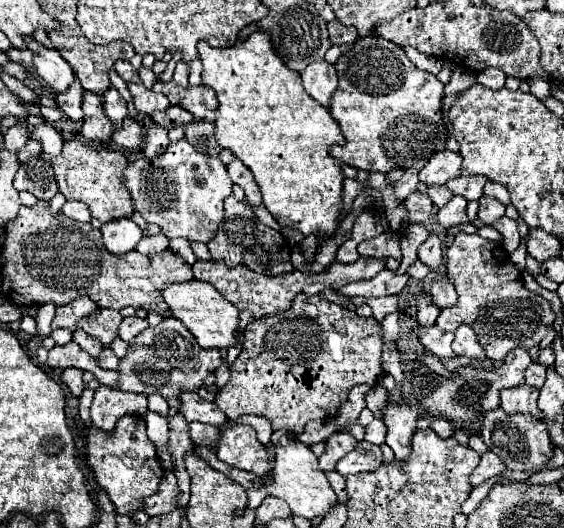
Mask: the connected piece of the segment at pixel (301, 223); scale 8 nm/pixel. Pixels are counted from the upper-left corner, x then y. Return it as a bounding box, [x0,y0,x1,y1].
[198,31,342,237]

